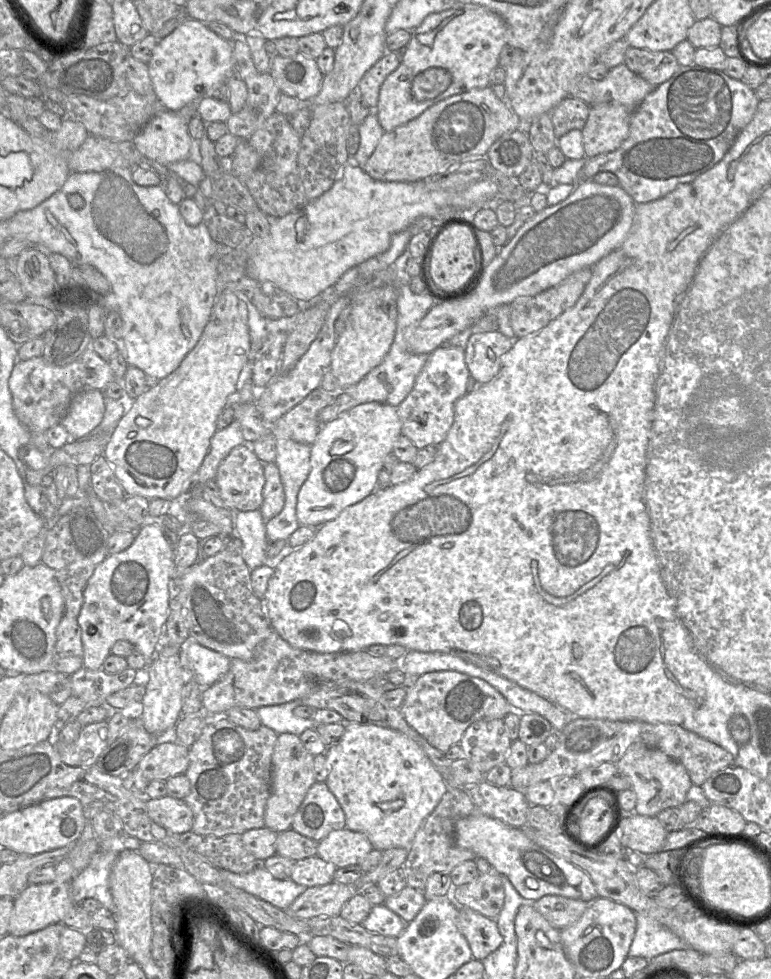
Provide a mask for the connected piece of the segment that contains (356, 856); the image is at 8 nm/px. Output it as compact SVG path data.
M344 828L319 841L316 855L343 868L359 864L372 850L374 848L364 833Z

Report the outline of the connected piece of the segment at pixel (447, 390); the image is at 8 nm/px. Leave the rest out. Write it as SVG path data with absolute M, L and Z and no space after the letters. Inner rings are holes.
M442 345L433 350L411 392L397 406L402 435L410 439L418 449L441 443L454 422L455 403L467 393L469 378L464 349Z

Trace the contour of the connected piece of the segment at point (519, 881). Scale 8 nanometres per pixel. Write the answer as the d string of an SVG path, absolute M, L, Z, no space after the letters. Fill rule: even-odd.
M476 811L456 821L454 840L458 847L471 850L487 860L507 877L525 902L535 902L547 895L559 895L586 902L598 895L586 872L562 857L556 856L530 840L521 828L514 828Z

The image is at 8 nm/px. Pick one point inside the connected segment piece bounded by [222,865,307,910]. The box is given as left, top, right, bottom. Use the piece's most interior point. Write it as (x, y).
(281, 893)

